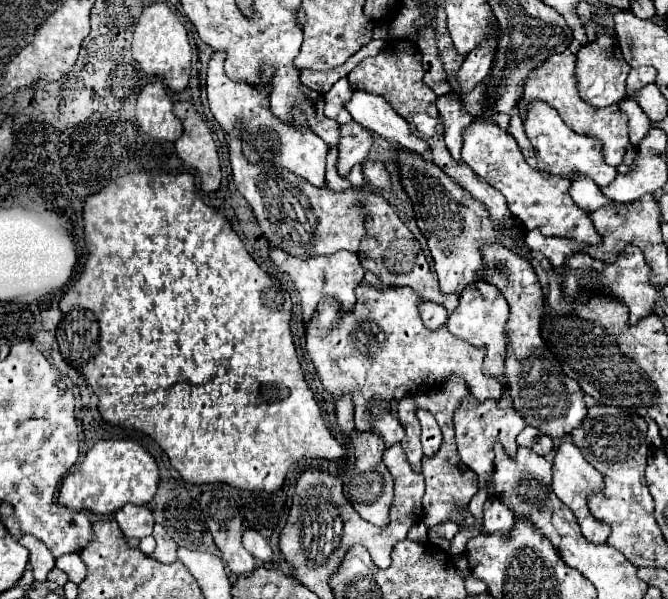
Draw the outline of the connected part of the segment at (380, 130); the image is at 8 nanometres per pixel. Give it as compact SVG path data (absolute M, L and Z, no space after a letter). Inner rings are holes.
M352 91L352 97L346 105L346 109L352 113L352 119L360 123L362 127L382 135L384 139L398 143L414 153L426 155L428 145L420 137L416 137L410 131L410 125L404 121L402 115L394 111L394 107L382 97L366 91Z

